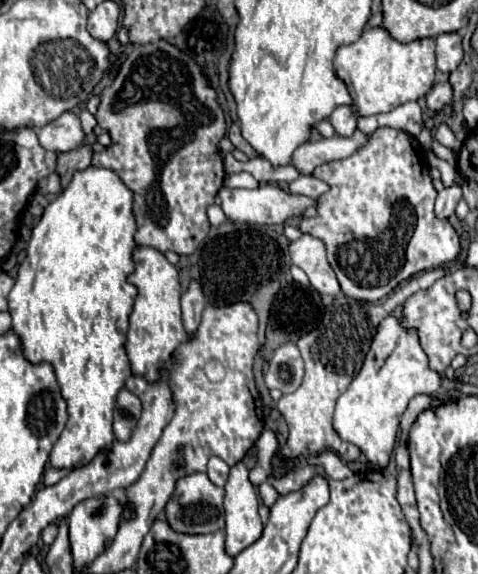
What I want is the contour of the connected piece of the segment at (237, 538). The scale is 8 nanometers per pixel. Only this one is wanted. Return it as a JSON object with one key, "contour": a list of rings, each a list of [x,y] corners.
{"contour":[[[243,461],[231,467],[225,485],[225,521],[227,521],[227,553],[237,555],[243,547],[249,547],[259,539],[263,525],[257,513],[259,501],[253,483],[249,481],[249,469]]]}

